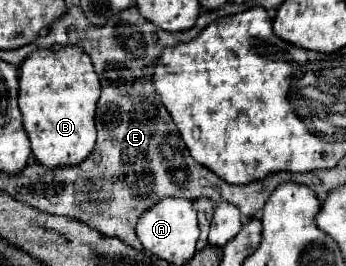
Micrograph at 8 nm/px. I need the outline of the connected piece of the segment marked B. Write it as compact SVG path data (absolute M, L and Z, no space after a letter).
M64 46L60 52L52 50L36 50L22 66L20 66L20 112L24 116L24 130L28 132L32 144L32 156L38 164L46 168L58 166L78 166L82 160L90 156L96 144L96 126L94 114L100 98L100 80L92 68L90 56L76 46Z

